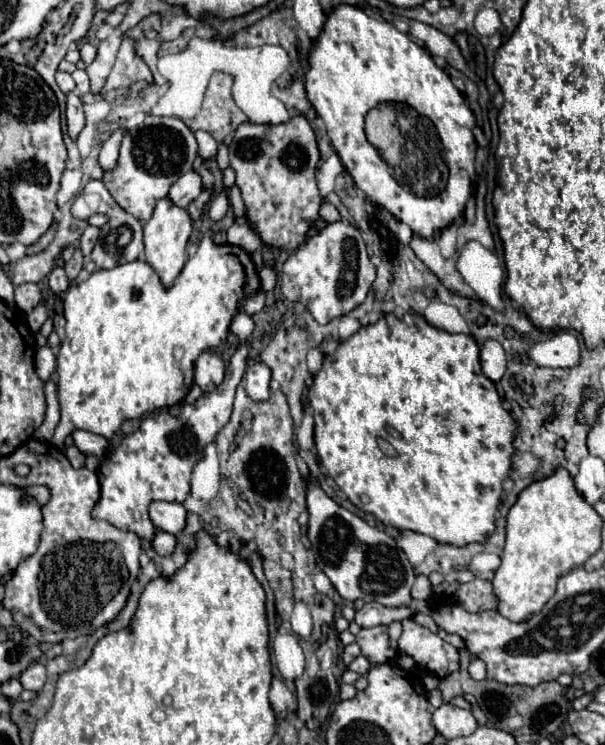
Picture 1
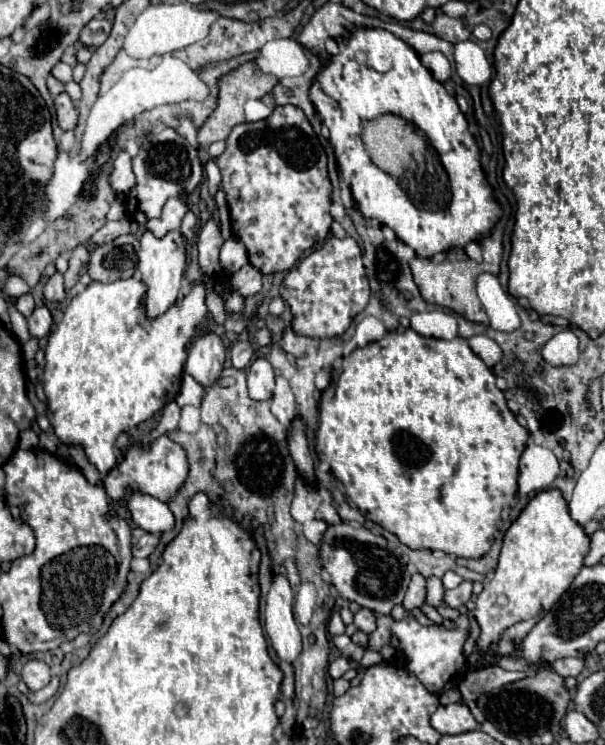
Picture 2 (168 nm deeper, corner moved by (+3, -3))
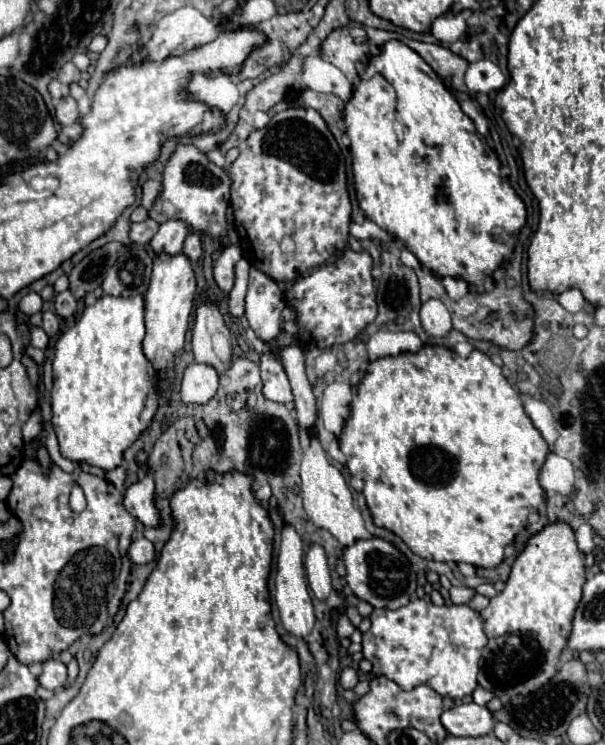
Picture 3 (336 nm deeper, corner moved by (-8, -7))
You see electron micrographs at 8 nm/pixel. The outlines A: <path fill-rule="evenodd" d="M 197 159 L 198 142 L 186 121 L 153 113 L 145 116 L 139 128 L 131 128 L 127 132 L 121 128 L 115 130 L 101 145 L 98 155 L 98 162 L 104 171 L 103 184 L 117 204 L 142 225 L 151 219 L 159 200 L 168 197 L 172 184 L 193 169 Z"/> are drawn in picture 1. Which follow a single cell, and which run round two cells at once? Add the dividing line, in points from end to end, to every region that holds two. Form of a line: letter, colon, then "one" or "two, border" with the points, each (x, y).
A: two, border (124, 132), (116, 163), (111, 169), (104, 171)

